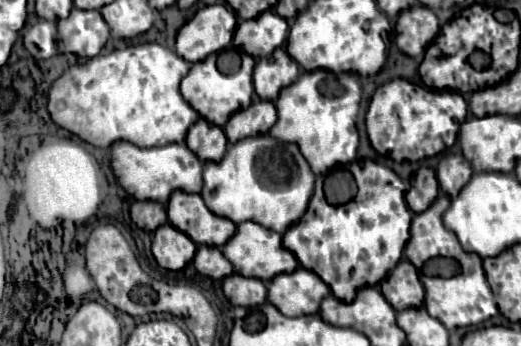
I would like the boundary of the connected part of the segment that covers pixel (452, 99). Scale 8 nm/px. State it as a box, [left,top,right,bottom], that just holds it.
[367,80,467,162]

